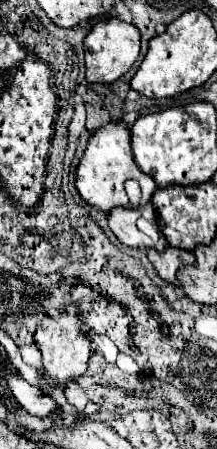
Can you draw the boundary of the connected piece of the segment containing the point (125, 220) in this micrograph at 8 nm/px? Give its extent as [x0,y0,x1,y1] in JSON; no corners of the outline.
[109,204,167,252]

